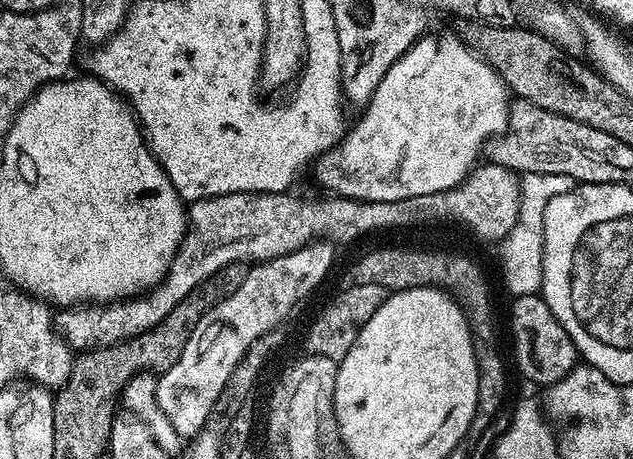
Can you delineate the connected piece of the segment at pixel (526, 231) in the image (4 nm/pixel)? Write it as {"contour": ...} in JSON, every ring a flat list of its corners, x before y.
{"contour":[[522,174,521,203,519,204,519,220,515,228,500,243,501,278,510,290,510,295,527,296,538,293,543,280,543,212,547,212,547,204,555,196,573,189,575,183,571,176,555,176,554,174]]}

